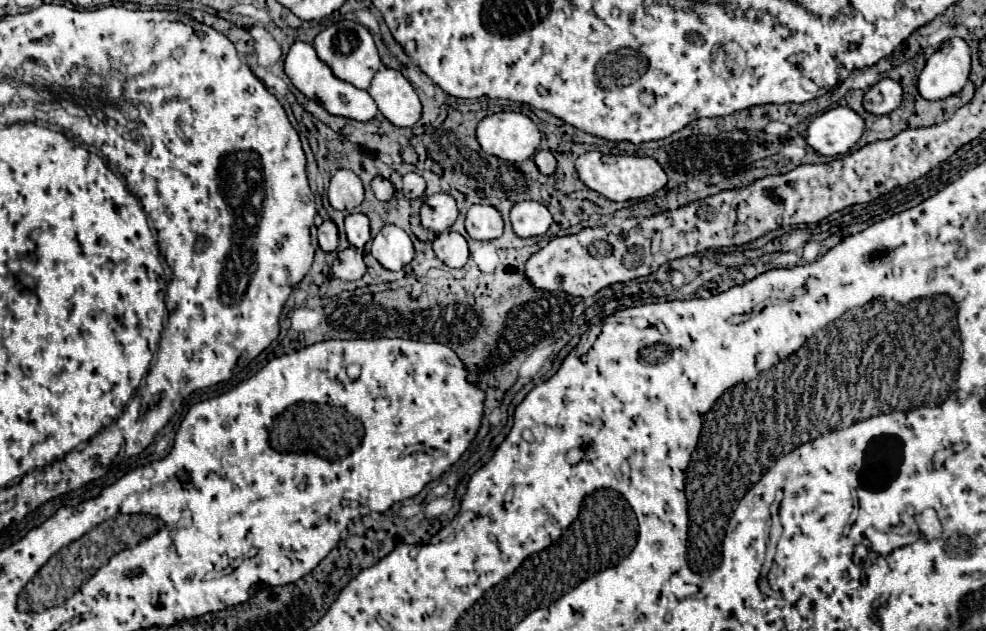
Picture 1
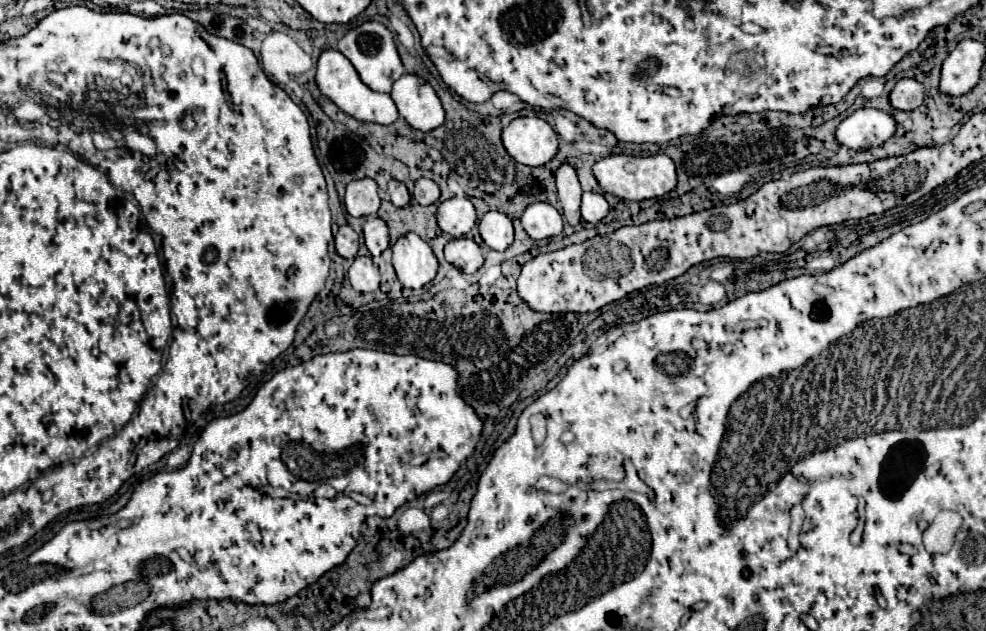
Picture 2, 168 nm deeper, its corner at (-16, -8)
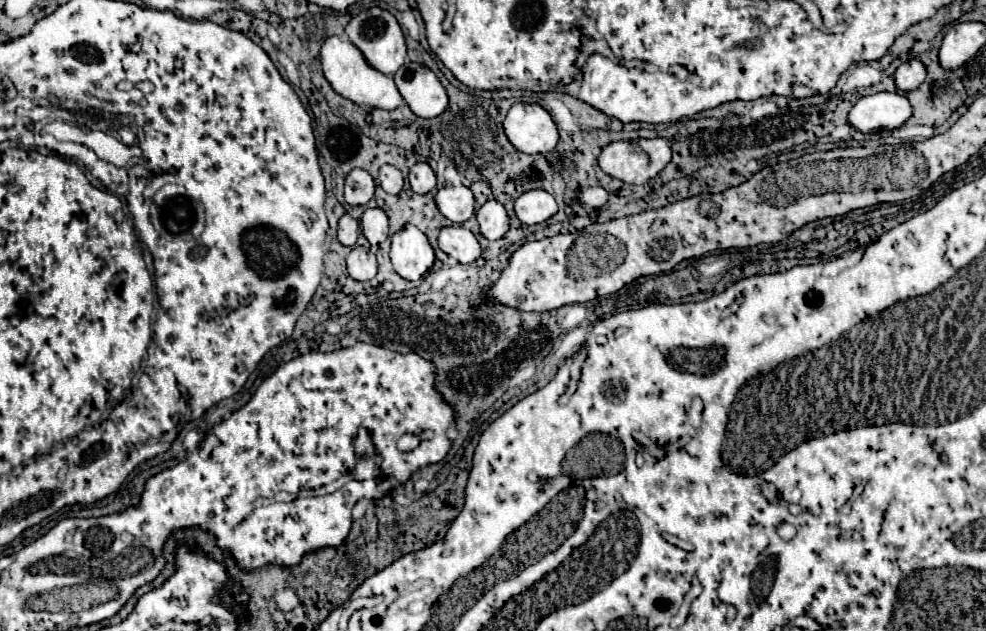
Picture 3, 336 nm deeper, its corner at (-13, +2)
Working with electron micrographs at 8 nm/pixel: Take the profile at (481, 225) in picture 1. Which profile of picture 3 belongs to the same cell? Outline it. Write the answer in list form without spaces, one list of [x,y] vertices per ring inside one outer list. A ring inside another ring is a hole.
[[[487,201],[477,209],[477,221],[485,239],[501,239],[509,231],[509,217],[499,201]]]

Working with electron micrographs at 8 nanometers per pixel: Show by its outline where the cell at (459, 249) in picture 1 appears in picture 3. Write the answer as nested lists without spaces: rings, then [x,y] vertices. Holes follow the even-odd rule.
[[[461,225],[441,229],[439,249],[445,251],[449,257],[455,257],[459,263],[473,263],[481,255],[477,237],[469,229],[463,229]]]

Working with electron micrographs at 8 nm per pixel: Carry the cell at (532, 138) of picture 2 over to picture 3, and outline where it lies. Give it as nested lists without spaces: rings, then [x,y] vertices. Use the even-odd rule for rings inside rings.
[[[515,103],[503,121],[503,129],[511,145],[521,153],[547,153],[559,141],[551,115],[535,103]]]

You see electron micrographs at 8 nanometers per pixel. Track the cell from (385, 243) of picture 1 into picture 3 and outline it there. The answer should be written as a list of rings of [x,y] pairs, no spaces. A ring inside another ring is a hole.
[[[405,225],[391,239],[393,269],[407,281],[419,281],[433,265],[435,255],[429,239],[415,225]]]

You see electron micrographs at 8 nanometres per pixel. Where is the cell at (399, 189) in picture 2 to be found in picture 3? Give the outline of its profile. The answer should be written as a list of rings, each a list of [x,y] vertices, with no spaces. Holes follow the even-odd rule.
[[[383,165],[379,169],[379,183],[381,187],[391,193],[391,195],[397,195],[401,189],[403,189],[403,175],[397,167],[393,165]]]

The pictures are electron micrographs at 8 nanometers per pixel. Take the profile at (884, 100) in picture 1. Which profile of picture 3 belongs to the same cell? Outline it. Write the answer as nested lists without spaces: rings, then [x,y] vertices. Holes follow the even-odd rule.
[[[909,59],[909,61],[901,63],[899,69],[895,71],[895,85],[899,91],[909,93],[925,81],[925,75],[927,75],[925,65],[919,59]]]

